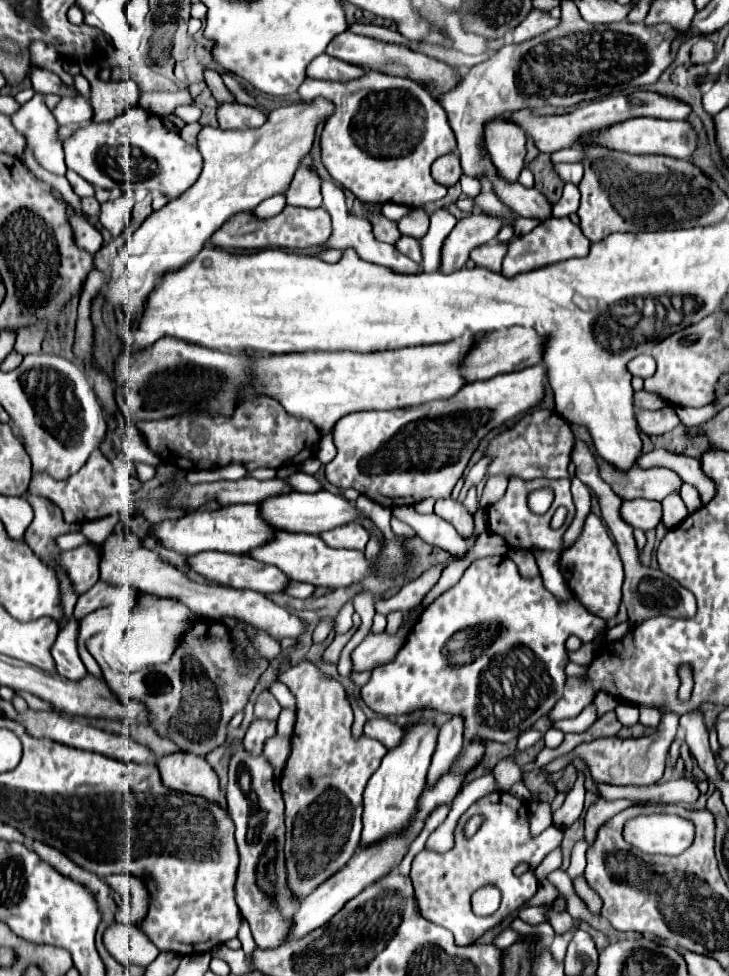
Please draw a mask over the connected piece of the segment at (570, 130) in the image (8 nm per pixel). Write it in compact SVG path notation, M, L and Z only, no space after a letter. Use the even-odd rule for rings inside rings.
M636 90L630 94L606 96L602 100L584 104L582 108L576 108L574 112L568 112L568 114L540 116L534 110L516 110L516 112L510 112L508 118L524 126L524 132L528 134L530 140L534 140L534 146L540 152L556 152L562 148L574 148L576 142L580 142L584 134L594 134L596 130L600 130L600 126L612 126L612 122L624 122L636 116L652 116L652 118L662 118L662 120L686 120L690 112L692 112L690 104L678 98L670 98L658 92L650 92L650 90Z

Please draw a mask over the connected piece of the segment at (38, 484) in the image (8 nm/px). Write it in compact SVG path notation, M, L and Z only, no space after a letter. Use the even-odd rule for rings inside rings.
M94 450L90 454L88 462L76 474L72 474L64 480L54 480L50 474L36 472L32 476L32 494L52 500L54 506L58 506L62 510L64 522L82 524L82 522L98 520L98 518L118 512L118 508L112 500L112 464L102 456L100 450Z

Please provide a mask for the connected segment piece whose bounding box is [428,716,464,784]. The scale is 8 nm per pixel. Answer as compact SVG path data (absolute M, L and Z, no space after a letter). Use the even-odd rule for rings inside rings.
M450 716L450 720L444 722L438 734L438 746L428 770L428 784L436 782L436 778L440 778L440 774L448 770L456 754L460 754L462 744L464 744L464 718Z

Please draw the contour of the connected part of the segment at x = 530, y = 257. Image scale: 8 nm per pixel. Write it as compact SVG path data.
M550 218L546 222L540 222L532 232L524 236L514 236L508 244L508 252L502 262L502 274L506 278L512 278L522 272L538 270L542 266L550 266L562 260L570 260L574 256L586 256L590 248L590 240L582 234L580 226L576 226L570 218Z

